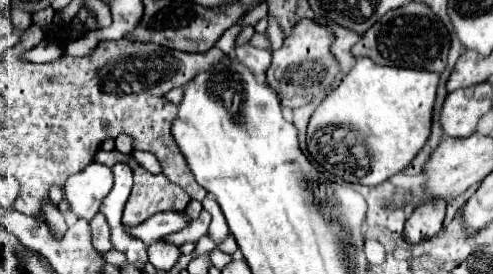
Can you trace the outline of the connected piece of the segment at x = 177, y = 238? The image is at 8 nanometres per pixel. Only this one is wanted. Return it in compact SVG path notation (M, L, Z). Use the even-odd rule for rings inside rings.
M203 209L197 221L191 221L183 231L177 231L177 233L171 233L171 235L165 235L163 241L165 241L165 243L173 243L173 245L177 245L177 247L181 247L181 245L185 245L185 243L189 242L196 243L207 233L210 223L211 215Z

